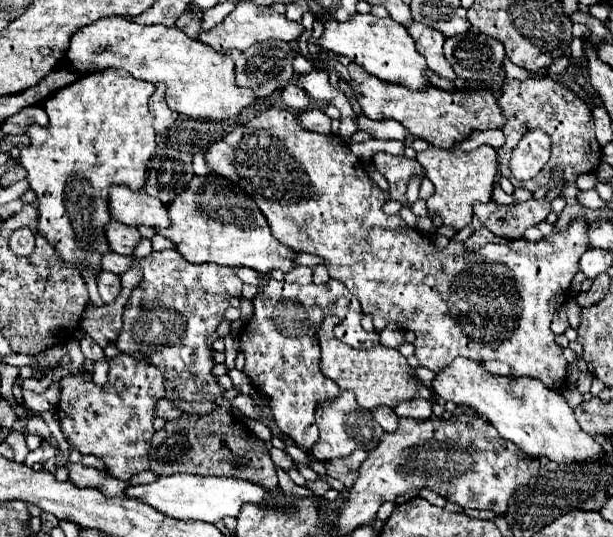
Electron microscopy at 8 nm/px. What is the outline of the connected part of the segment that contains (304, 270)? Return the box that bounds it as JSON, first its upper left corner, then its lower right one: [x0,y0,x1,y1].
[285,267,313,285]

